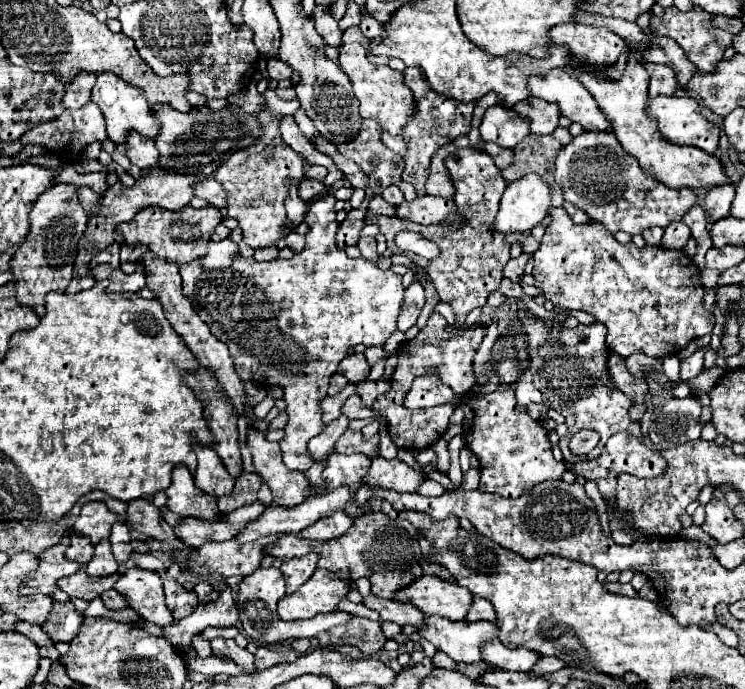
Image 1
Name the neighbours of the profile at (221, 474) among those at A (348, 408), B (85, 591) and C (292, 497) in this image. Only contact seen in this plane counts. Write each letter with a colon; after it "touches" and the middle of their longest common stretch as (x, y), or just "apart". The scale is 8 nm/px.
A: apart
B: apart
C: apart

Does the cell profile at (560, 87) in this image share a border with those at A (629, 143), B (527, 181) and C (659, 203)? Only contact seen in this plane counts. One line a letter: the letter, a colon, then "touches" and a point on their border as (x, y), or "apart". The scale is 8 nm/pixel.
A: touches (595, 102)
B: apart
C: touches (598, 131)

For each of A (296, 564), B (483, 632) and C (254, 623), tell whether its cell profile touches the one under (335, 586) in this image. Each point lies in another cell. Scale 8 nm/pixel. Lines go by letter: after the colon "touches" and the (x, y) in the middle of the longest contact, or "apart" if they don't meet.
A: touches (304, 582)
B: apart
C: touches (299, 619)

